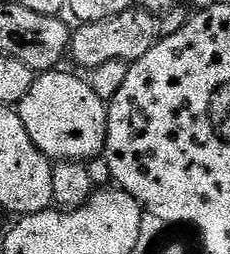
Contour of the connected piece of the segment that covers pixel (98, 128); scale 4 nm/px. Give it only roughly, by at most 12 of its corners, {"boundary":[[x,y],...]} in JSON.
{"boundary":[[64,69],[36,74],[17,110],[52,161],[91,161],[108,104]]}

